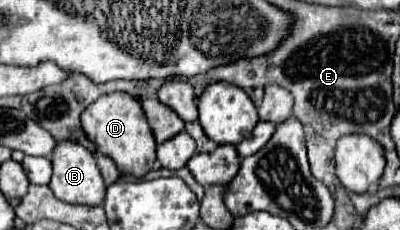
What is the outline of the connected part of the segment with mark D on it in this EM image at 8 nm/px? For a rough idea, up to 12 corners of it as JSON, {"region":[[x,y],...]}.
{"region":[[97,98],[81,114],[89,140],[141,178],[157,142],[139,100]]}

